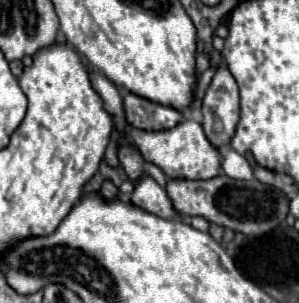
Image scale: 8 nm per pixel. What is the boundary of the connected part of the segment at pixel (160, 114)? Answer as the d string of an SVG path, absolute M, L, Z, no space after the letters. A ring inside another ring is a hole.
M133 93L125 95L123 105L125 105L127 123L131 127L137 127L137 129L147 129L147 131L171 129L183 119L181 111L151 103L151 101L147 101L143 97L137 97Z

